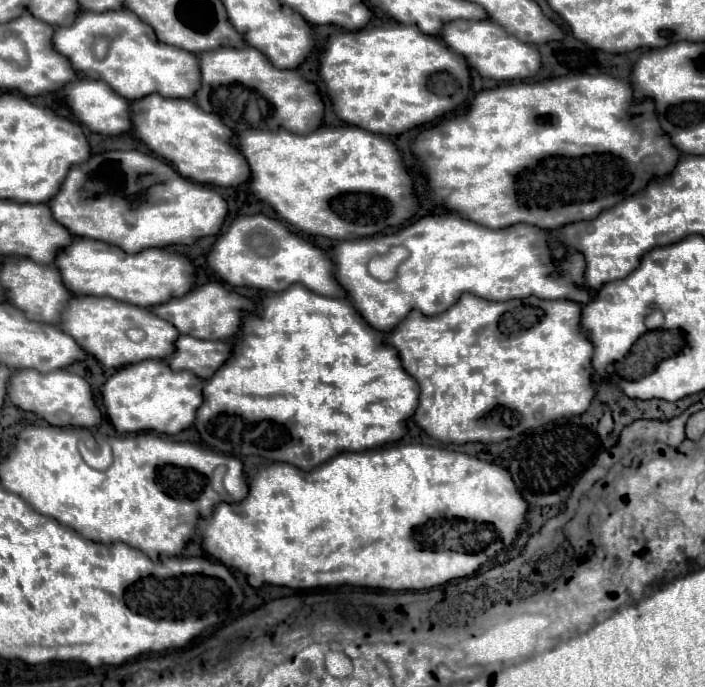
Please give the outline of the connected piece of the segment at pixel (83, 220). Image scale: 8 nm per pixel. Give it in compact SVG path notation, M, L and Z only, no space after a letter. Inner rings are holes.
M106 151L92 155L86 163L70 169L60 191L48 201L52 217L74 237L88 237L122 247L126 253L138 253L148 247L188 245L198 237L216 235L228 213L226 201L210 187L182 177L166 161L142 151Z

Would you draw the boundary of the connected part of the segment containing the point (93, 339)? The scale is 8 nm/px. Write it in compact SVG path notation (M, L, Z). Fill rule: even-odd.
M74 297L74 301L66 305L66 313L62 313L62 321L58 327L64 333L72 335L74 341L104 367L134 365L150 357L166 359L174 351L174 341L178 337L174 325L152 315L150 309L128 305L112 297ZM128 329L138 329L146 337L136 343L128 337Z

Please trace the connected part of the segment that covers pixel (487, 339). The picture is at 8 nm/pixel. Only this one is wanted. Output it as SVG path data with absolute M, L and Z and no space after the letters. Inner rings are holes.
M464 293L452 309L438 313L434 317L426 317L418 311L410 313L400 325L396 325L396 329L392 329L390 333L384 335L384 343L398 351L398 357L402 361L404 371L408 375L412 375L416 379L416 383L420 385L420 403L412 415L414 423L422 431L426 431L426 435L430 435L432 439L438 439L442 443L468 443L468 441L492 443L492 441L504 441L504 439L516 437L516 435L520 435L528 429L540 427L552 419L582 415L590 407L590 401L594 397L594 389L592 389L592 381L590 381L592 343L588 341L586 333L580 327L580 311L582 311L582 305L578 305L576 301L562 301L562 299L544 301L544 299L528 297L528 299L514 299L514 301L506 301L506 303L492 303L492 301L486 301L482 297L474 297L470 293Z

